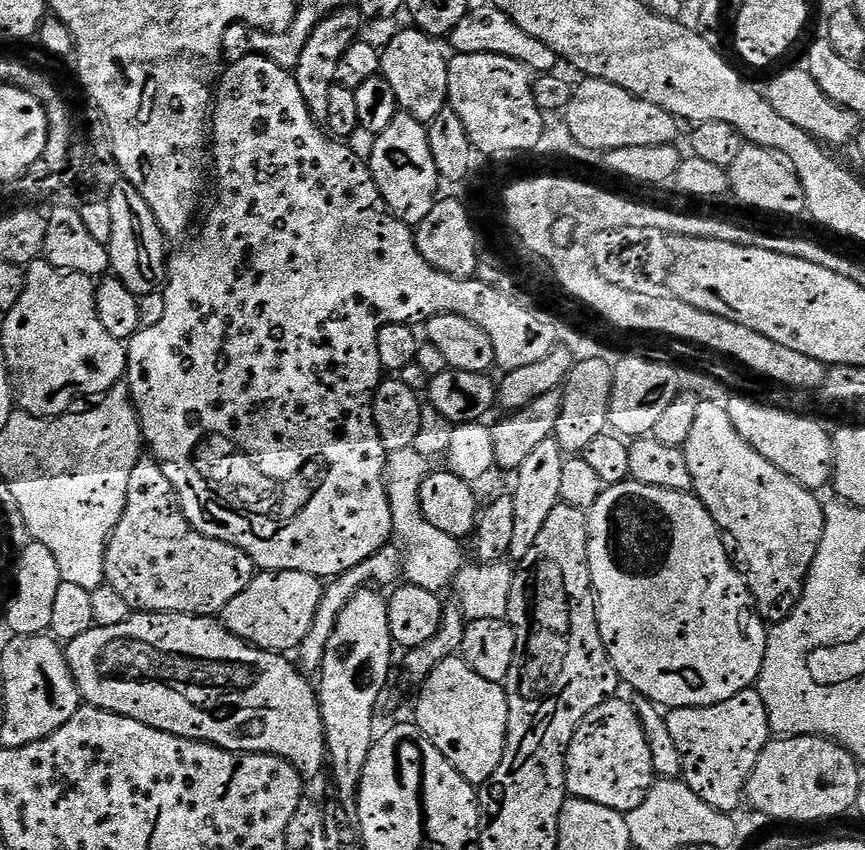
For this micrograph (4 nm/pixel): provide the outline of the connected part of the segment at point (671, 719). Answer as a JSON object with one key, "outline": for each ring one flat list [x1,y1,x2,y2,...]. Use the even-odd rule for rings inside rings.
{"outline":[[747,688,726,702,705,708,673,708,667,718,678,754,682,754,684,783,719,812,735,813,735,808,745,803,748,779,770,739,766,706,759,691]]}

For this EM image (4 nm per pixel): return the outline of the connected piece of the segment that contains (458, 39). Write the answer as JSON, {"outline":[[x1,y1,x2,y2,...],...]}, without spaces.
{"outline":[[491,4,471,7,466,17,454,28,448,37,448,43,455,53,490,53,500,57,518,61,524,67,536,74,553,73,560,64,559,57,544,42,533,38,520,26,513,22,508,15,502,13]]}

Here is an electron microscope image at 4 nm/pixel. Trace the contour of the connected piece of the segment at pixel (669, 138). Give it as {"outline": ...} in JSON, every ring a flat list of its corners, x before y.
{"outline":[[584,78,581,81,580,85,575,85,568,108,562,113,562,120,568,124,569,137,575,143,577,140,582,147,603,154,626,146,662,146,677,139,677,117,654,106,654,102,646,102,622,90,622,86,605,80]]}

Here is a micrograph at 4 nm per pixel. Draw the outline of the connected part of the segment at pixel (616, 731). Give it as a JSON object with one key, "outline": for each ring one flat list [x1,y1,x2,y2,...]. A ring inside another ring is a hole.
{"outline":[[620,699,602,702,602,706,586,714,568,747,566,770,569,797,598,802,598,806,610,806,627,814,642,806,642,798,646,798,646,794,652,789,656,771,642,722,636,713,636,705,629,701,627,704],[588,744,592,744,592,748,588,748],[588,752,596,752,596,756,588,756],[584,772,596,772,596,780,608,780,608,776,616,776,616,772,628,772,628,784,620,784,620,792,616,792,616,784,612,784,612,788,608,788,608,784,596,784,600,792,588,792,588,784,584,784]]}

